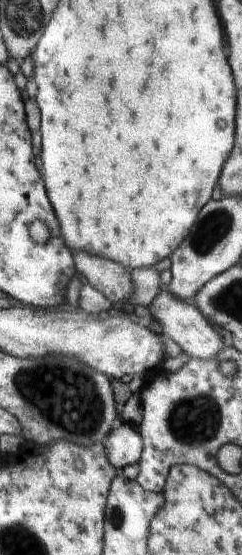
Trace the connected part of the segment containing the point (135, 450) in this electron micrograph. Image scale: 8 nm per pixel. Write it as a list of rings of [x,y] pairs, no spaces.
[[[122,421],[114,428],[111,438],[106,440],[105,445],[109,451],[110,463],[115,465],[117,470],[123,470],[126,465],[141,461],[145,441],[136,427]]]

